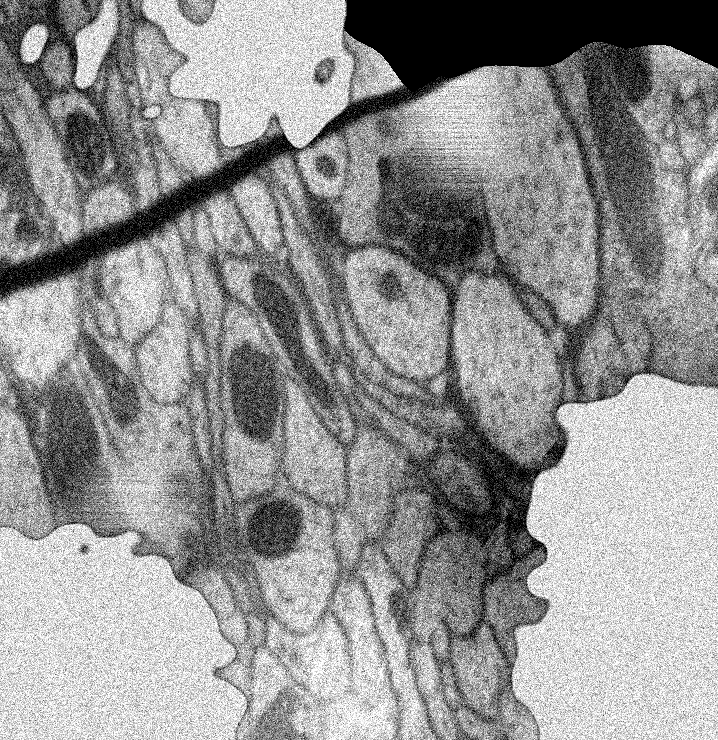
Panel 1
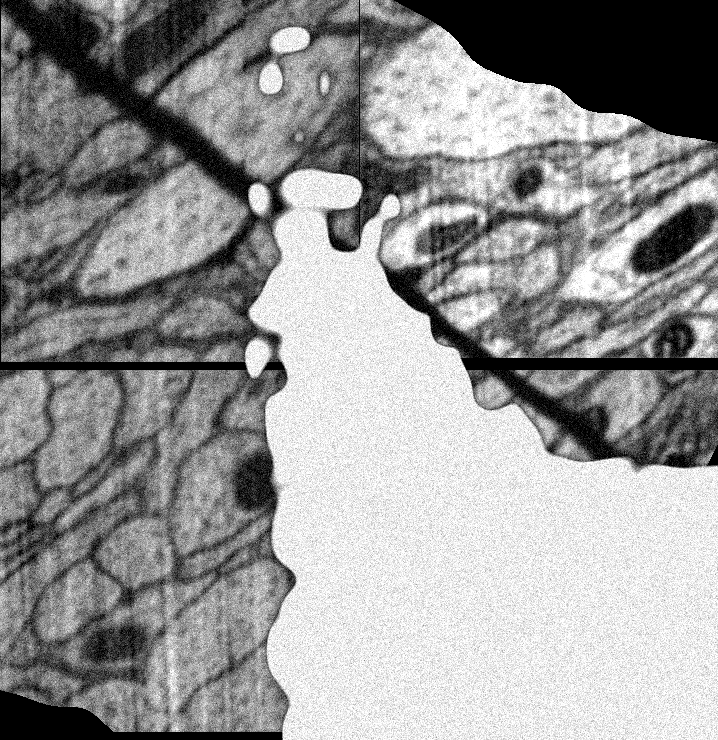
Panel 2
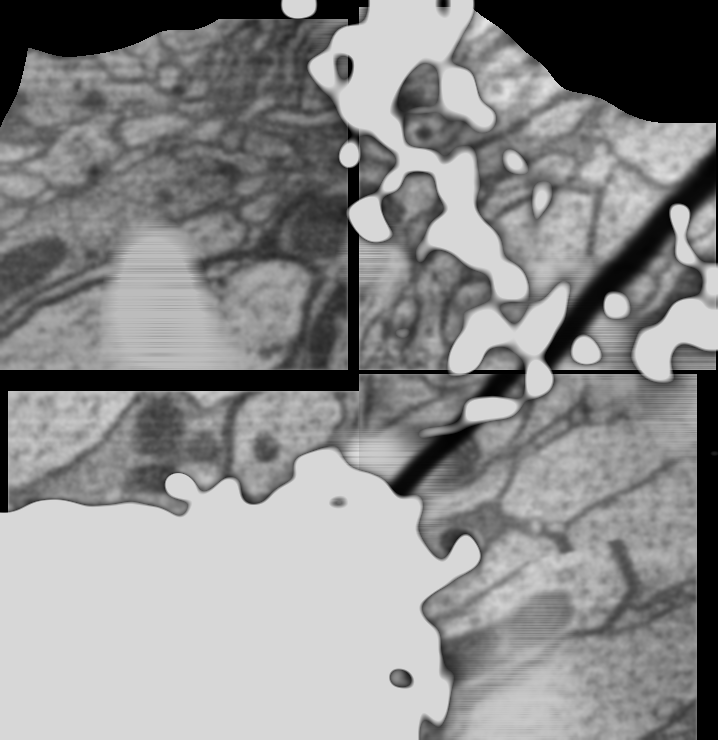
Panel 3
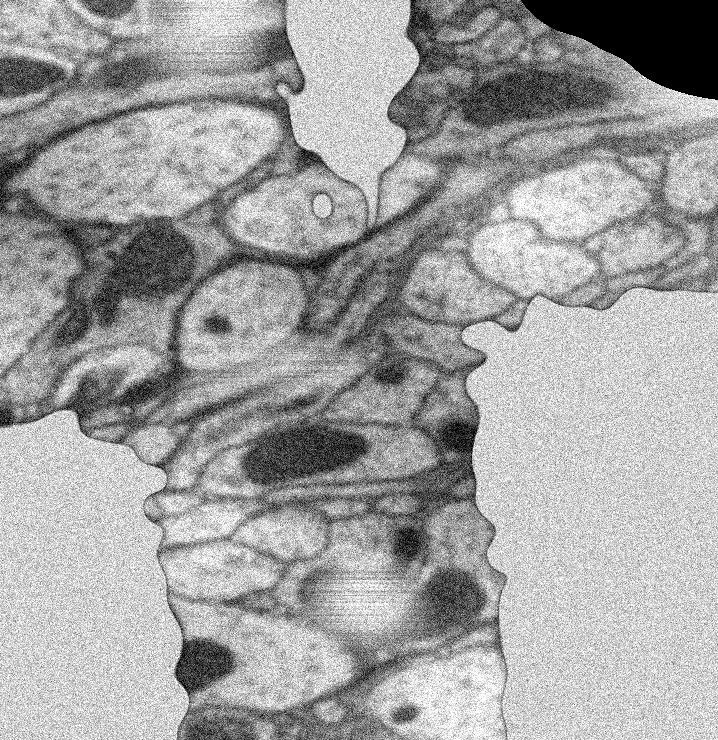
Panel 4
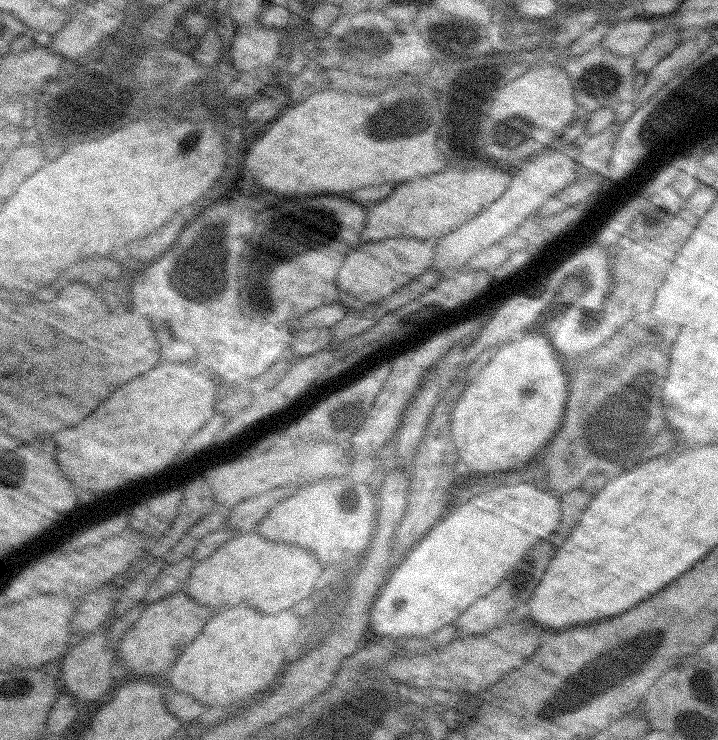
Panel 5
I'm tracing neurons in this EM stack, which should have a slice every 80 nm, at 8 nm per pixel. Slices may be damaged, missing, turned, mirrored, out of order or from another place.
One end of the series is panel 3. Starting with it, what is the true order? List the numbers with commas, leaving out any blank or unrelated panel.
3, 1, 2, 4, 5

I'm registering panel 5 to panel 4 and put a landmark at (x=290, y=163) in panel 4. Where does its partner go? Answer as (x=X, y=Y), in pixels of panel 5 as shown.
(x=527, y=575)

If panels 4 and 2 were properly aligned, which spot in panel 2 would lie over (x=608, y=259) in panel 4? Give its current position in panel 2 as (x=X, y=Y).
(x=17, y=497)

